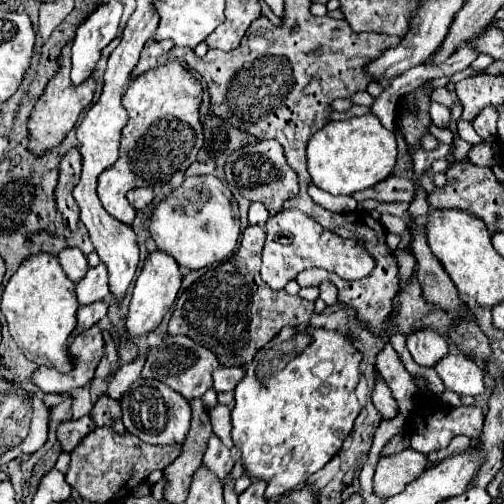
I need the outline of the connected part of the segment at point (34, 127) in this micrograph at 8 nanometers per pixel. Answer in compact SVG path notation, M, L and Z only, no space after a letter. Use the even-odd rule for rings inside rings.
M68 42L58 56L58 72L54 74L54 78L48 82L44 94L38 98L30 120L28 120L28 130L30 130L30 142L28 142L28 150L32 150L34 154L42 154L44 150L60 144L66 134L74 128L76 120L80 118L82 110L92 102L94 90L96 90L96 80L90 76L88 80L84 80L84 84L74 86L70 80L70 44Z

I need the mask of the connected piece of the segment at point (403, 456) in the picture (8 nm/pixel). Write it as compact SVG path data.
M406 448L398 454L380 458L374 474L374 492L382 498L390 498L416 480L428 470L428 466L436 466L436 462L428 462L428 456Z

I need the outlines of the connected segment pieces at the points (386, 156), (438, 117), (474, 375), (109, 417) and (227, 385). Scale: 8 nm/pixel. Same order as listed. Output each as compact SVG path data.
M372 114L330 122L308 140L308 172L312 182L330 194L354 194L384 180L396 162L394 132L386 130Z
M434 102L434 104L430 104L430 114L432 114L434 126L438 126L438 128L450 128L450 124L452 124L452 112L450 112L450 108L440 106L438 102Z
M446 354L434 368L448 390L462 396L476 396L484 392L484 370L462 354Z
M102 394L98 398L98 402L94 404L90 418L94 420L96 426L110 426L114 428L118 434L124 434L126 428L122 424L122 410L120 410L120 402L110 398L108 394Z
M218 366L214 372L214 390L216 392L232 392L242 376L244 376L244 368L222 368L222 366Z

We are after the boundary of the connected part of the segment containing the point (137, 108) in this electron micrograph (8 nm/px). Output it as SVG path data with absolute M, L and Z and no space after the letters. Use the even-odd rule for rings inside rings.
M176 60L144 72L126 90L122 104L128 112L128 124L122 128L120 156L112 168L98 176L98 198L114 218L132 224L136 210L126 198L128 190L166 184L176 172L184 172L196 160L204 142L198 118L200 100L202 86Z

